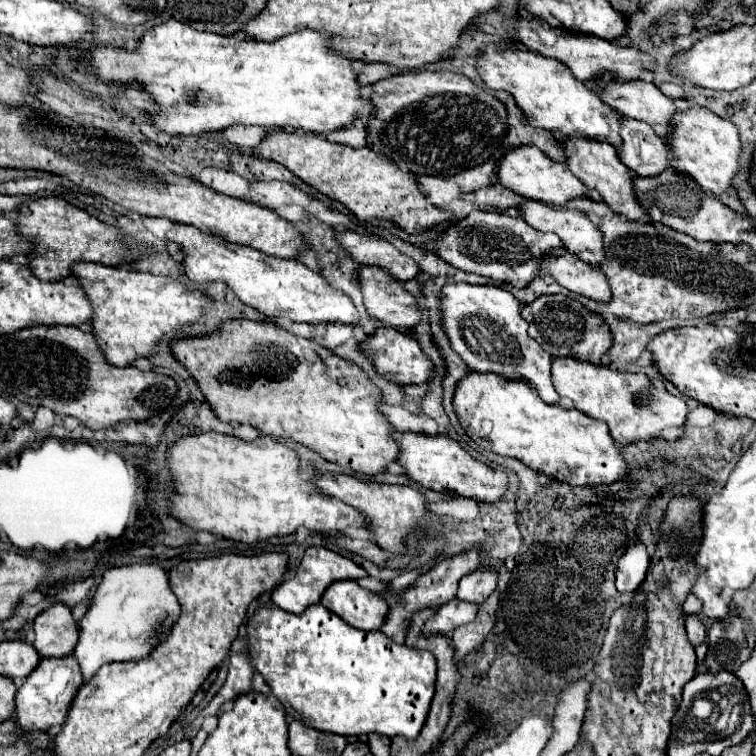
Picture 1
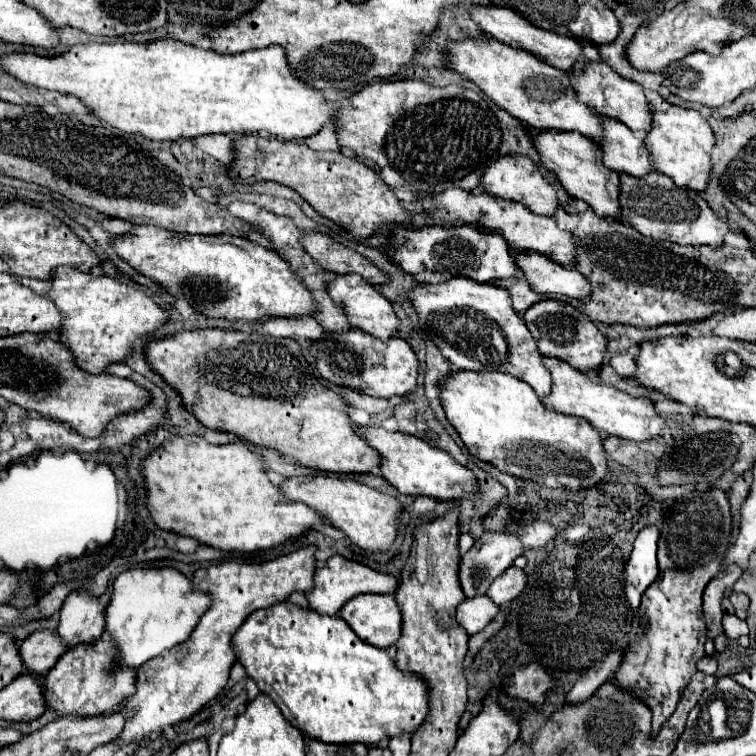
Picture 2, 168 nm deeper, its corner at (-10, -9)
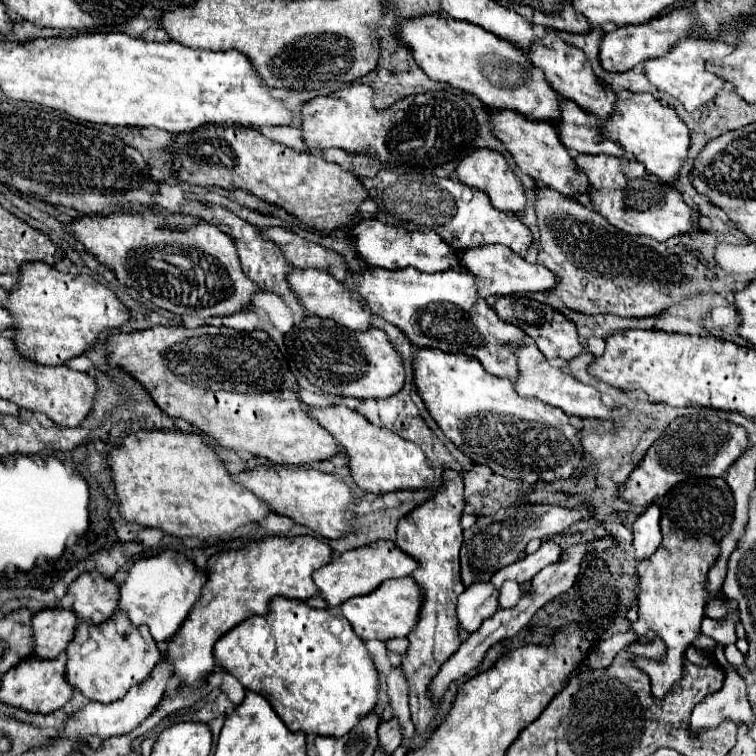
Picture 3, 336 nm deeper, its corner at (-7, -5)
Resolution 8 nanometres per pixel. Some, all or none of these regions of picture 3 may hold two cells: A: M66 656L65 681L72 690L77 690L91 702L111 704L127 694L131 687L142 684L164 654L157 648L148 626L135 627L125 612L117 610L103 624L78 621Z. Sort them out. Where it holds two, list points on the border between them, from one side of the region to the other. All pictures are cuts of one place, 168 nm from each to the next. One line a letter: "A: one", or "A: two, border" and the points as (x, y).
A: one

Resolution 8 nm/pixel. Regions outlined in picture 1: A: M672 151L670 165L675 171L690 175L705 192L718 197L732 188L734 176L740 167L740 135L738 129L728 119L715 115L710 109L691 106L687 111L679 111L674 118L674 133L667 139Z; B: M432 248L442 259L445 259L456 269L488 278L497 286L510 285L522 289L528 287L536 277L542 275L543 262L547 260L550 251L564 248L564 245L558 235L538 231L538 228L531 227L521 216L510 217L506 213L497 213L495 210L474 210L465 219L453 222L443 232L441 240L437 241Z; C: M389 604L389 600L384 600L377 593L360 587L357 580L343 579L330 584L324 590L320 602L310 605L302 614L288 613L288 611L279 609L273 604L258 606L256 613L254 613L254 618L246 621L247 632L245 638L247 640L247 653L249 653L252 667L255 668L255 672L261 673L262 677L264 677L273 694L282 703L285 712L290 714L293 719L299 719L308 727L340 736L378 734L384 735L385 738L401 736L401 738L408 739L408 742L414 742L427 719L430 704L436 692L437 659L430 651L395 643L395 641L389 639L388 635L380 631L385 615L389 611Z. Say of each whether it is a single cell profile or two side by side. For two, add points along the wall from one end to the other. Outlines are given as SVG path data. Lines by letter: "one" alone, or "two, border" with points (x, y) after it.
A: one
B: one
C: two, border (319, 603), (332, 610), (352, 626), (364, 630), (379, 630)

